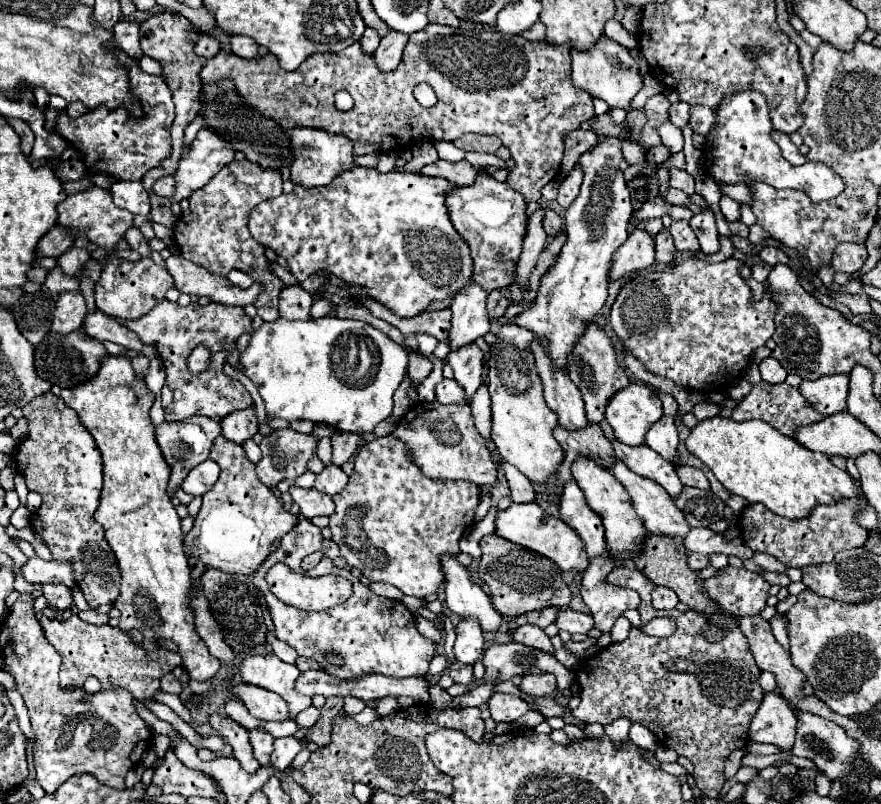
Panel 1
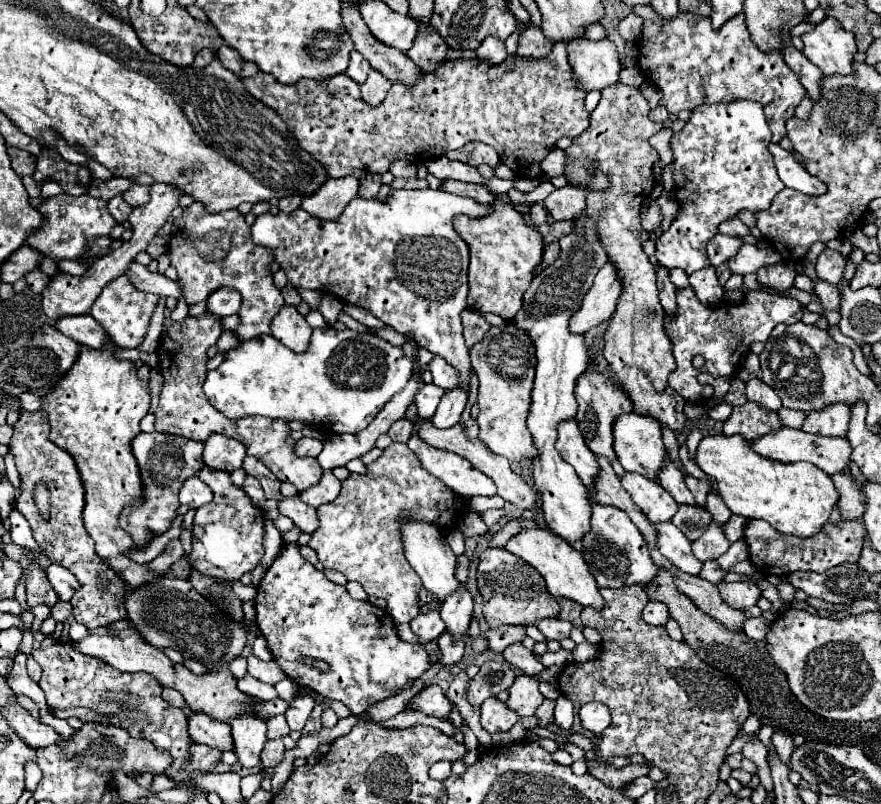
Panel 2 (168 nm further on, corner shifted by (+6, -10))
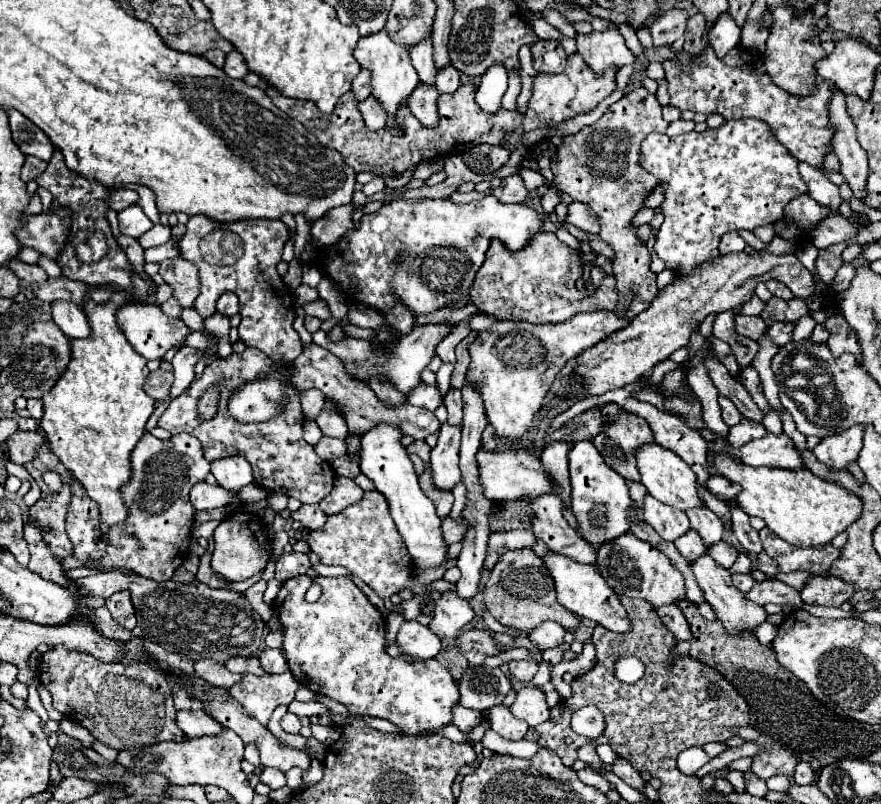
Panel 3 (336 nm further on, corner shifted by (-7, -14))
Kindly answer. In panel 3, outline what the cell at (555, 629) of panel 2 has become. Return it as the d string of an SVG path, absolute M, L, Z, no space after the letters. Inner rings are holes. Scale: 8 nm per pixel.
M544 622L530 632L530 640L534 640L540 646L540 650L546 650L562 644L564 634L566 630L562 630L562 626L558 626L556 622Z

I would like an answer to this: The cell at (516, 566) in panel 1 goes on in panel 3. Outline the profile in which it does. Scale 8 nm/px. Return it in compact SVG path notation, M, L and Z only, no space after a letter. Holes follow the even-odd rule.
M528 548L506 552L496 566L492 568L490 580L486 584L486 604L490 614L504 626L514 626L520 630L534 630L544 620L554 620L562 624L566 630L574 632L578 628L578 618L570 614L562 604L556 600L554 580L544 566L544 562Z

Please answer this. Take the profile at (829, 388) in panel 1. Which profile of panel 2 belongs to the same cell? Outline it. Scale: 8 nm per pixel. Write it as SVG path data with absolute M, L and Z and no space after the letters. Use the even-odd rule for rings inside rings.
M829 406L829 410L821 410L821 414L807 414L803 430L809 434L821 434L829 438L845 438L849 420L849 406Z

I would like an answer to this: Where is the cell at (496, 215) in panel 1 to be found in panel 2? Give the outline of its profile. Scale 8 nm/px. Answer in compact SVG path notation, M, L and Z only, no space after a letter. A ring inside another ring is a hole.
M495 200L493 214L489 218L457 218L455 230L461 232L461 238L467 242L471 252L471 264L468 267L469 293L467 304L479 312L493 312L505 320L513 320L523 306L523 294L535 276L535 270L543 262L543 236L527 226L523 216L507 202ZM517 294L517 300L507 296Z

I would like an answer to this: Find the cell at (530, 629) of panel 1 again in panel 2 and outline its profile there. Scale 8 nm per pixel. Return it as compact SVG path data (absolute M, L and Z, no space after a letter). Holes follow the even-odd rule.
M515 642L515 644L507 646L505 652L503 652L503 658L505 658L513 668L519 668L519 670L523 670L523 672L529 674L529 676L535 676L535 674L539 674L539 672L543 670L543 664L537 662L535 654L533 654L531 650L527 650L521 642Z

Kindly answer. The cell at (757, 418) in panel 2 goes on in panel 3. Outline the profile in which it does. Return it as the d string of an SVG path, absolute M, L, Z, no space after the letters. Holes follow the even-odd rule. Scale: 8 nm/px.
M742 418L740 424L736 424L736 426L730 428L730 432L728 432L728 442L730 442L732 446L740 448L740 446L744 446L746 442L756 440L756 438L762 438L762 436L766 436L766 434L768 434L768 430L764 428L764 424L756 424L756 422L750 422L750 420Z

